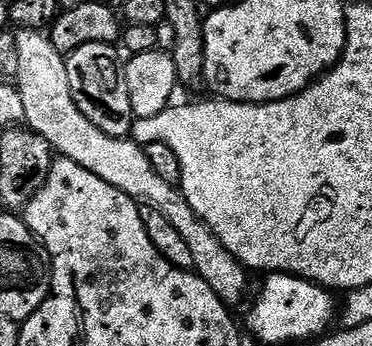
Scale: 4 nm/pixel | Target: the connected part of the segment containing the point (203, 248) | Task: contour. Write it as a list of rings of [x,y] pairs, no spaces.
[[[19,31],[17,34],[17,58],[19,73],[17,86],[21,93],[21,101],[25,104],[25,123],[35,131],[51,147],[56,156],[77,161],[81,169],[89,169],[89,173],[97,173],[101,181],[113,185],[113,189],[121,189],[130,199],[140,205],[161,209],[165,217],[173,224],[173,229],[181,233],[187,247],[193,252],[194,272],[207,282],[209,289],[221,297],[228,305],[239,303],[243,299],[243,290],[247,287],[249,272],[227,252],[225,245],[217,241],[217,237],[193,213],[189,201],[185,201],[179,187],[169,185],[153,169],[146,150],[134,139],[128,137],[118,139],[109,137],[109,133],[101,133],[81,109],[77,109],[77,101],[73,101],[73,93],[69,89],[69,73],[65,55],[58,51],[50,38],[41,31]]]

